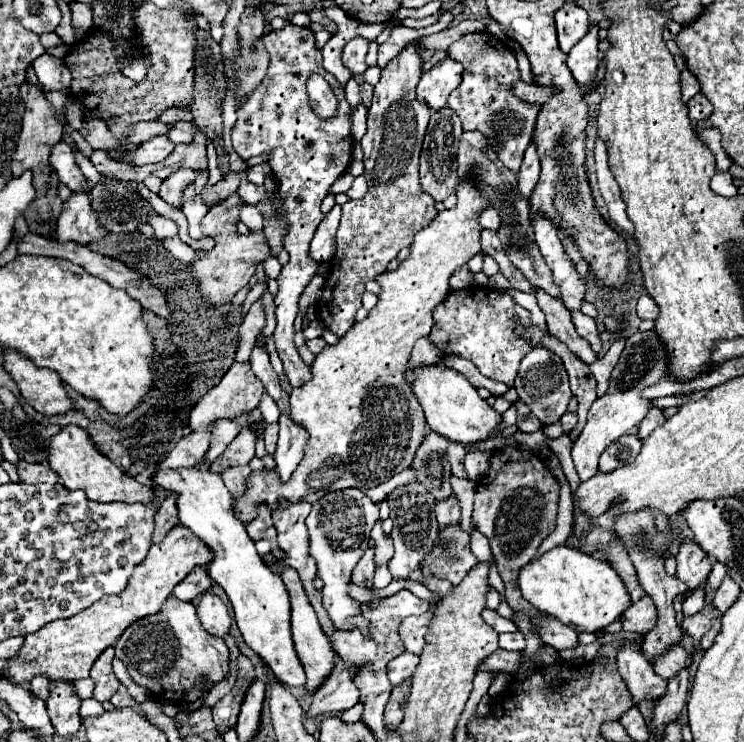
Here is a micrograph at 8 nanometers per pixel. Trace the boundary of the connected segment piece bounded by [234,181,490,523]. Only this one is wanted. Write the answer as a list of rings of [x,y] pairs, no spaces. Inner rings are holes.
[[[470,181],[458,183],[456,195],[458,195],[456,207],[440,211],[436,219],[414,237],[410,257],[402,261],[396,271],[386,271],[376,277],[376,281],[382,287],[382,293],[378,297],[376,307],[368,313],[368,317],[362,323],[356,323],[336,345],[326,345],[316,355],[310,367],[312,379],[304,383],[304,387],[292,389],[290,415],[310,433],[304,459],[300,461],[300,465],[286,483],[280,483],[276,471],[266,469],[256,471],[248,477],[246,493],[242,495],[242,499],[234,501],[236,517],[242,523],[248,523],[256,517],[256,505],[262,501],[268,503],[272,509],[276,509],[276,501],[280,497],[286,497],[288,501],[304,499],[308,503],[316,503],[328,491],[338,491],[346,487],[358,487],[358,489],[376,487],[412,465],[414,455],[426,435],[426,421],[416,395],[412,393],[410,385],[404,379],[406,365],[410,361],[410,351],[420,337],[426,337],[430,333],[434,325],[432,311],[438,303],[442,303],[448,297],[450,275],[458,267],[468,263],[476,253],[480,253],[482,227],[478,223],[478,215],[490,205],[480,197],[480,191],[472,187]]]

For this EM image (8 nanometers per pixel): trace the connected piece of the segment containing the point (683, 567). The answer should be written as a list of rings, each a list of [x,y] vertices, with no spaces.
[[[682,537],[676,561],[678,561],[676,577],[682,579],[690,591],[694,591],[710,575],[712,569],[702,547],[698,547],[698,543],[694,543],[688,537]]]

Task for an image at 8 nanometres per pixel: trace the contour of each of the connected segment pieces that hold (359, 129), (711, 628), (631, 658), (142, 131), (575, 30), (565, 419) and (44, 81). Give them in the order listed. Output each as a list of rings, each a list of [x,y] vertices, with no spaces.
[[[358,103],[352,109],[352,137],[356,141],[360,141],[364,133],[366,133],[366,107],[362,103]]]
[[[710,603],[700,613],[692,617],[684,617],[682,629],[684,633],[694,637],[694,649],[708,649],[720,631],[720,617],[722,613]]]
[[[626,641],[616,655],[616,667],[626,681],[634,703],[642,699],[660,699],[666,691],[666,679],[658,677],[644,659],[640,641]]]
[[[160,121],[136,123],[136,127],[132,127],[132,135],[128,135],[128,139],[132,139],[132,143],[144,143],[148,137],[164,135],[166,131],[168,131],[168,125],[164,125]]]
[[[566,1],[556,11],[554,19],[556,19],[556,29],[558,29],[558,43],[564,53],[568,53],[576,45],[576,41],[580,41],[586,35],[590,27],[588,13],[572,1]]]
[[[574,397],[570,399],[568,409],[566,409],[566,413],[562,415],[560,423],[562,423],[562,429],[564,429],[566,433],[570,433],[570,429],[572,429],[572,427],[578,423],[578,417],[576,417],[576,399],[574,399]]]
[[[44,53],[32,65],[34,65],[34,71],[36,71],[38,83],[46,91],[60,91],[64,95],[72,95],[72,89],[70,89],[72,77],[70,77],[70,71],[68,71],[64,59],[54,57],[50,53]]]

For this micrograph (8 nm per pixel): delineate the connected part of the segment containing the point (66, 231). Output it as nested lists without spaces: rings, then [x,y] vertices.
[[[74,191],[70,199],[66,199],[62,205],[62,213],[58,217],[56,227],[56,239],[88,245],[90,241],[102,239],[104,235],[106,231],[100,227],[86,191]]]

